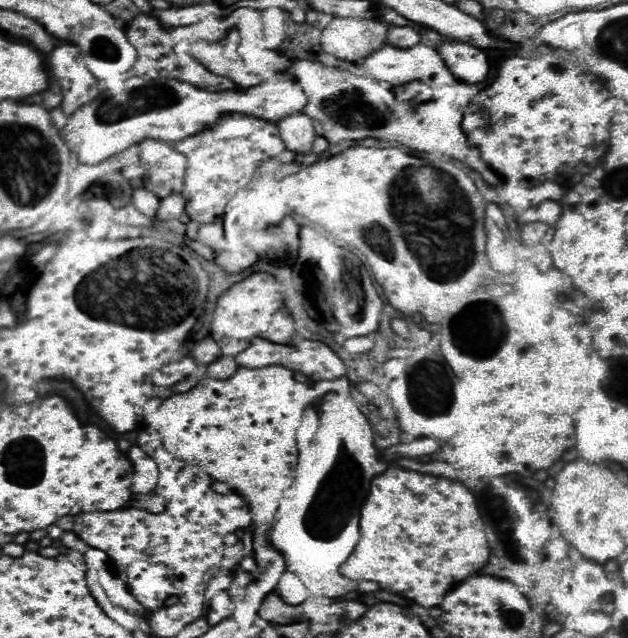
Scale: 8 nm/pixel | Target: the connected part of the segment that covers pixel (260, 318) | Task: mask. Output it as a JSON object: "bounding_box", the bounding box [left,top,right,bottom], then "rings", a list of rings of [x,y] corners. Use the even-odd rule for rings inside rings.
{"bounding_box":[211,272,293,356],"rings":[[[255,272],[245,280],[233,284],[219,300],[211,320],[211,336],[221,346],[225,356],[237,356],[247,348],[247,344],[255,336],[263,336],[265,340],[277,344],[289,344],[293,338],[293,322],[289,320],[289,312],[283,304],[283,296],[275,288],[273,276],[265,272]]]}

